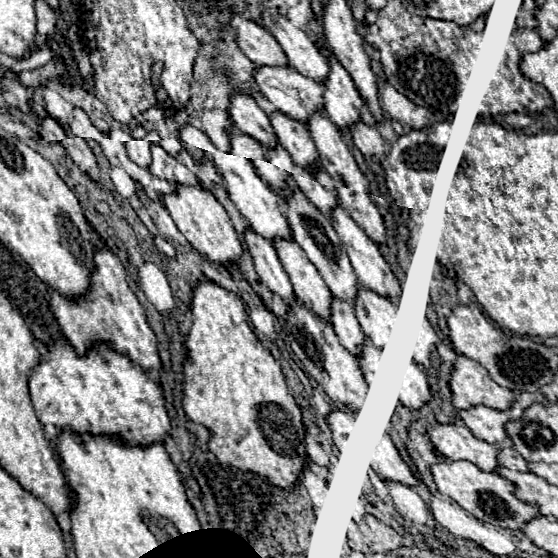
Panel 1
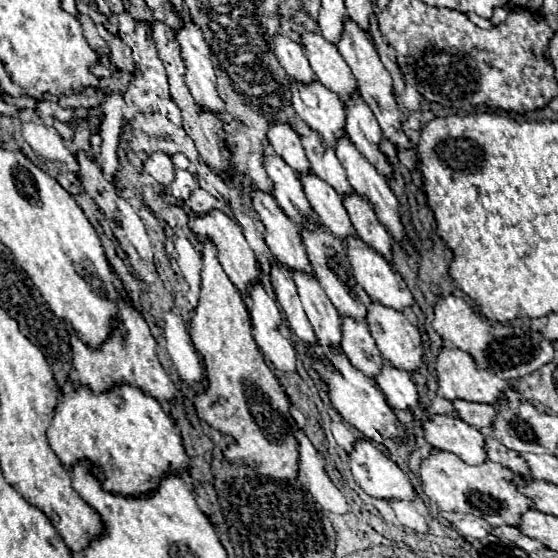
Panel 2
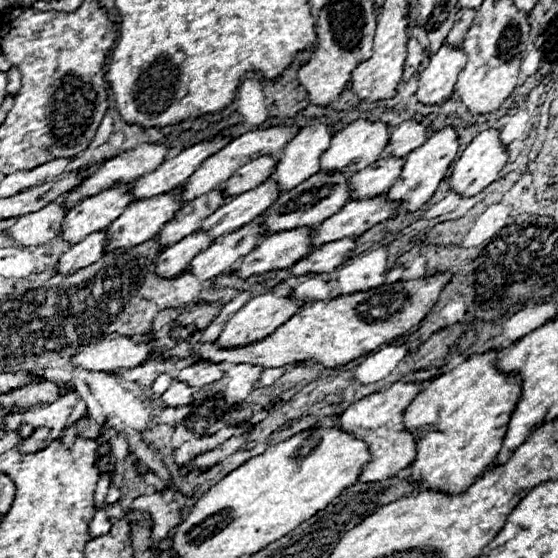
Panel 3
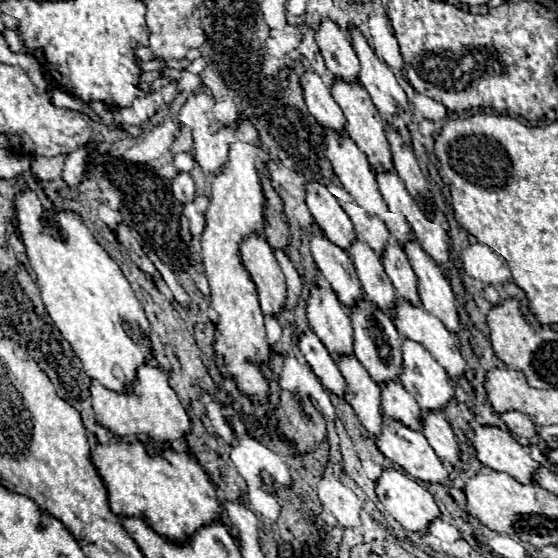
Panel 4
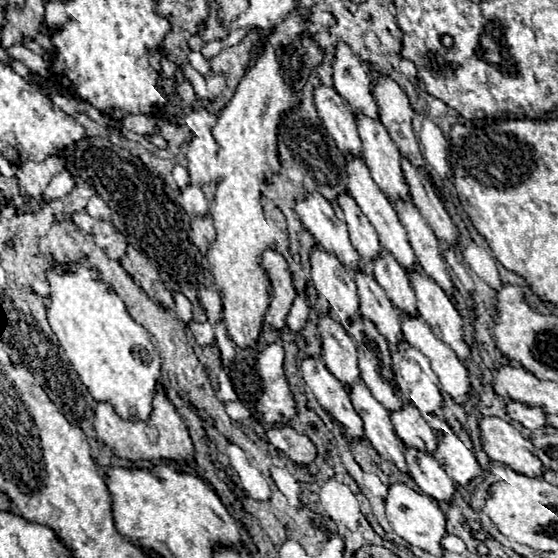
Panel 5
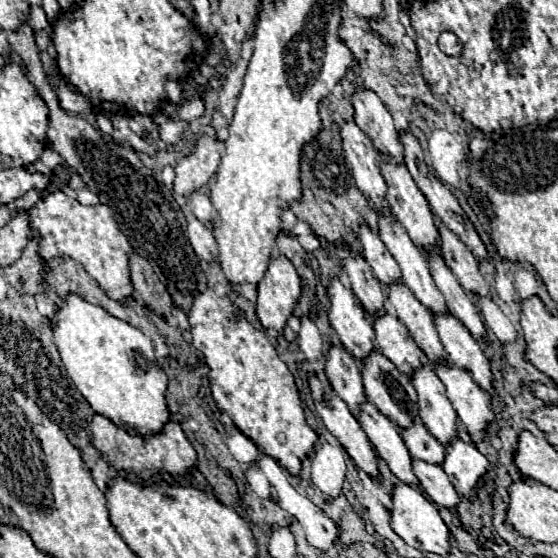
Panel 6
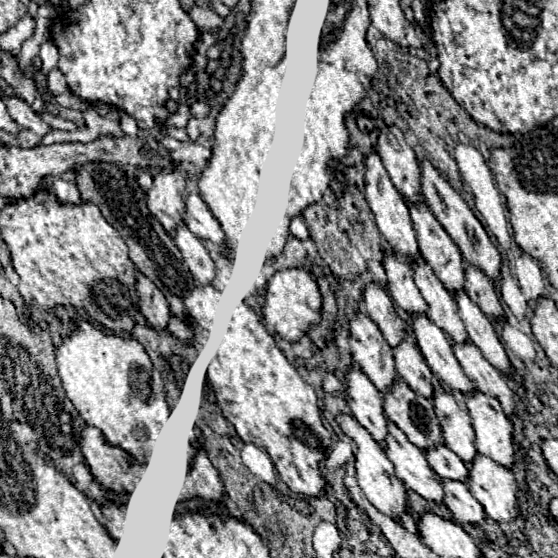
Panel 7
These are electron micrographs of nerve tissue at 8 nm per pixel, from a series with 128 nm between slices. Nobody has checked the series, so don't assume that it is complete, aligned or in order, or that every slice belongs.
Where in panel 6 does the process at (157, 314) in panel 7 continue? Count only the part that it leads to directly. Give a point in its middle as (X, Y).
(146, 284)

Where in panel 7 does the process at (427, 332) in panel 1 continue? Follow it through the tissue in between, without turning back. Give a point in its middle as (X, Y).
(458, 433)

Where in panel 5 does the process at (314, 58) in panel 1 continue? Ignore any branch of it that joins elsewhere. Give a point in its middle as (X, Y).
(380, 153)

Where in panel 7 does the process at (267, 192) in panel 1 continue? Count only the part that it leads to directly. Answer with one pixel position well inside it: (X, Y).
(366, 403)

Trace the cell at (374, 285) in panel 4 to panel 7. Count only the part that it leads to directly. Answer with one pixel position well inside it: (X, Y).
(409, 363)

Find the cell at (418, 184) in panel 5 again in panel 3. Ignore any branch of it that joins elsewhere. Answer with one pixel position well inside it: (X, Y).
(125, 167)

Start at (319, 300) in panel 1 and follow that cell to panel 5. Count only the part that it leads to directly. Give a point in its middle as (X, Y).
(375, 419)

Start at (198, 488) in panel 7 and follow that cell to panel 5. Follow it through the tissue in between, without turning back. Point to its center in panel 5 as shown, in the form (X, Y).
(164, 436)

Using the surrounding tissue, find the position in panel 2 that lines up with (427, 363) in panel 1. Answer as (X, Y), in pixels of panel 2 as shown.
(400, 350)

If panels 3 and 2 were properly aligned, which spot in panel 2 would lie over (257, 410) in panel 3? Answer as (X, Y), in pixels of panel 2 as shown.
(153, 260)

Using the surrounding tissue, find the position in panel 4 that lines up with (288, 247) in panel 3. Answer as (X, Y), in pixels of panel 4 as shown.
(320, 293)

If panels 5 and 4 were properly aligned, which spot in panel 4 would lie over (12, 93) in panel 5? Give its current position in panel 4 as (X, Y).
(14, 89)

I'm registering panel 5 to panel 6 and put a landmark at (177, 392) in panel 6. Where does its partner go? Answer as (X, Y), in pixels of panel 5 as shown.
(184, 400)

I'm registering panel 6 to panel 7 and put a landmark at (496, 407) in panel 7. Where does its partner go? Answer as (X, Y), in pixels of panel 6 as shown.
(488, 405)

